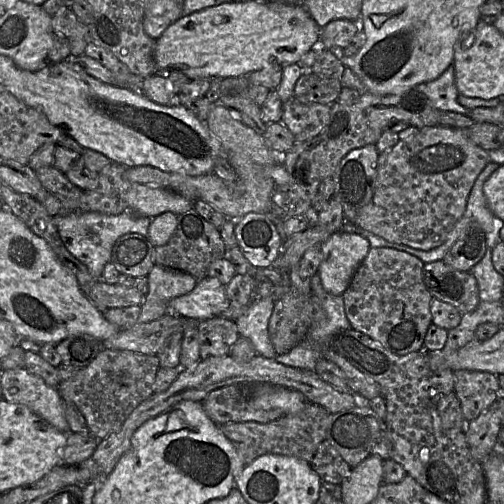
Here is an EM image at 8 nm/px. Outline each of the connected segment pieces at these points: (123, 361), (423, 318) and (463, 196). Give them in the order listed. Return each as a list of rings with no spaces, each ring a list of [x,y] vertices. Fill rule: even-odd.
[[[103,347],[89,365],[61,381],[57,388],[63,400],[76,405],[85,417],[91,434],[103,439],[118,431],[133,410],[154,394],[153,384],[159,368],[157,355]]]
[[[371,247],[342,295],[351,328],[370,336],[399,356],[424,349],[424,339],[432,324],[432,295],[423,280],[424,265],[407,252]]]
[[[419,129],[379,154],[372,199],[352,223],[389,242],[432,250],[447,240],[463,216],[475,180],[489,162],[488,151],[472,142],[462,129]]]

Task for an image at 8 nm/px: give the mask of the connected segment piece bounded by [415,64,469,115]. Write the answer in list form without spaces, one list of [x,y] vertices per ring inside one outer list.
[[[451,64],[435,80],[418,84],[415,89],[427,96],[433,107],[441,111],[468,115],[468,108],[458,102],[458,89],[455,83],[455,70]]]

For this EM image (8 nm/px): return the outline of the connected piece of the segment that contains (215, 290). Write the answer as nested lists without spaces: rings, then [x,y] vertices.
[[[207,276],[198,281],[189,293],[172,299],[167,314],[198,321],[221,316],[231,305],[225,288],[220,280]]]

